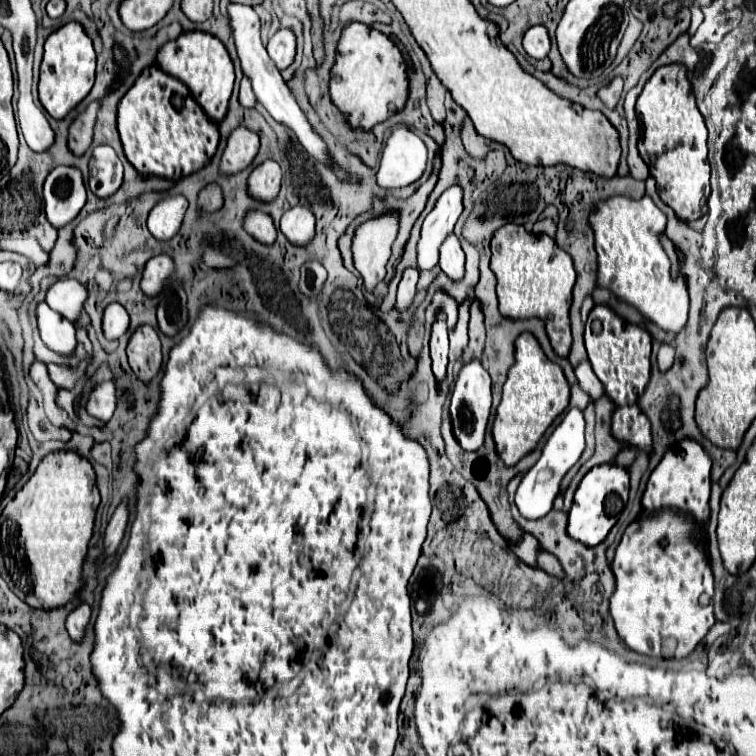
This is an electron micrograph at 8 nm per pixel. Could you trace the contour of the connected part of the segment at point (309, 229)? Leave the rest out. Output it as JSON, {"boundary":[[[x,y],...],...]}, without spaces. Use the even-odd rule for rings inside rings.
{"boundary":[[[293,206],[281,216],[281,232],[289,242],[305,246],[315,234],[315,216],[305,206]]]}

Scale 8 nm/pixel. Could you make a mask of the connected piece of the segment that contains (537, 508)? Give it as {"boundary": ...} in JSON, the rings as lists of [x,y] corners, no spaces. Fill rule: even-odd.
{"boundary":[[[571,408],[563,422],[553,430],[553,434],[549,436],[547,444],[543,446],[543,454],[541,458],[537,460],[537,464],[523,476],[517,492],[515,492],[515,504],[521,512],[523,518],[527,520],[537,520],[537,518],[543,518],[551,508],[553,508],[553,500],[559,492],[559,486],[561,486],[561,480],[563,476],[567,474],[567,470],[581,458],[583,454],[583,448],[585,448],[585,438],[583,438],[583,428],[585,428],[585,420],[583,420],[583,414],[581,410],[577,408]]]}

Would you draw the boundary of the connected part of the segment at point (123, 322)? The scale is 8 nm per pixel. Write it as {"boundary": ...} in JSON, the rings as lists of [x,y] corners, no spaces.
{"boundary":[[[111,302],[103,308],[101,328],[103,328],[103,334],[107,340],[121,338],[127,332],[127,326],[129,326],[129,314],[121,304]]]}

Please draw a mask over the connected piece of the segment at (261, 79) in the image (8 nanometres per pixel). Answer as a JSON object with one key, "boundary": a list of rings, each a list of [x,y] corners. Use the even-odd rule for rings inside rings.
{"boundary":[[[231,4],[229,6],[229,16],[231,16],[231,28],[233,28],[233,34],[235,34],[235,44],[237,44],[237,54],[239,54],[239,60],[241,60],[241,68],[243,72],[251,78],[251,84],[253,84],[253,92],[255,96],[259,98],[259,104],[265,106],[265,110],[281,124],[289,126],[295,136],[299,138],[299,142],[303,144],[303,148],[315,156],[319,162],[325,162],[329,164],[329,156],[327,156],[327,146],[325,142],[321,140],[321,136],[311,128],[311,124],[307,122],[305,114],[299,110],[295,98],[291,96],[285,80],[281,78],[275,62],[267,56],[267,50],[265,46],[261,44],[261,36],[259,36],[259,16],[253,12],[251,6],[243,6],[243,4]]]}

